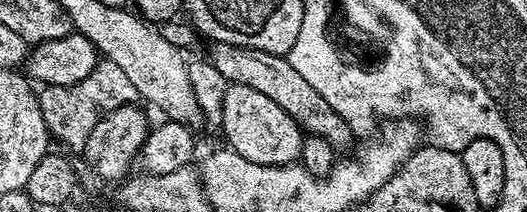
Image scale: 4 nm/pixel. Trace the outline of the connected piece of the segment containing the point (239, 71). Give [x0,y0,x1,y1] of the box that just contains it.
[208,42,354,150]

